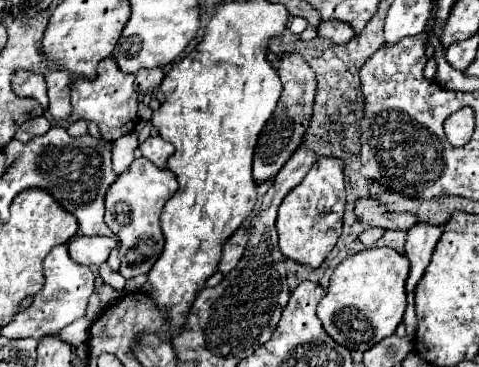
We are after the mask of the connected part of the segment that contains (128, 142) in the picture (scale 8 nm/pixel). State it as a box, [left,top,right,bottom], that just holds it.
[113,132,139,174]

